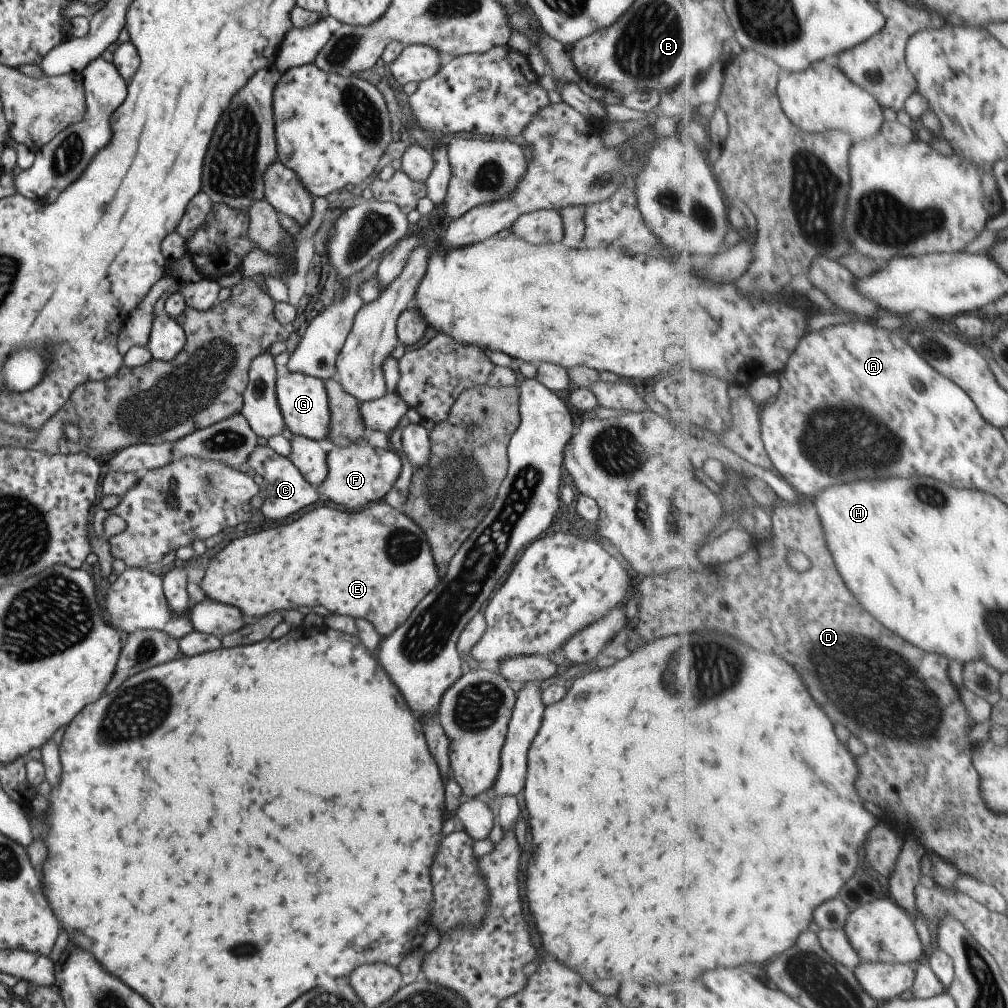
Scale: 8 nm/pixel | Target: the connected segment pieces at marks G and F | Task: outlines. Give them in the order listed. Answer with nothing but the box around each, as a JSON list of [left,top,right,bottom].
[[275,371,329,443],[316,442,400,510]]

